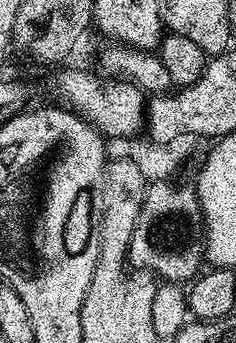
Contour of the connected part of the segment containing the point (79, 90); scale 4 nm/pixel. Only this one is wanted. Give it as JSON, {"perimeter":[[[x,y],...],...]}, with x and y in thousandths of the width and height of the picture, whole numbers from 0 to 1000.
{"perimeter":[[[280,198],[229,222],[229,257],[267,306],[326,327],[352,350],[415,376],[436,399],[568,397],[606,382],[627,350],[627,280],[559,236],[453,216],[360,210],[347,198]]]}

